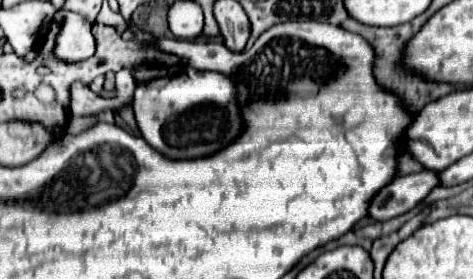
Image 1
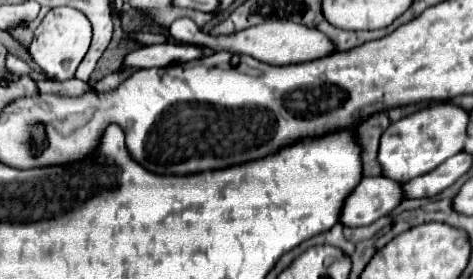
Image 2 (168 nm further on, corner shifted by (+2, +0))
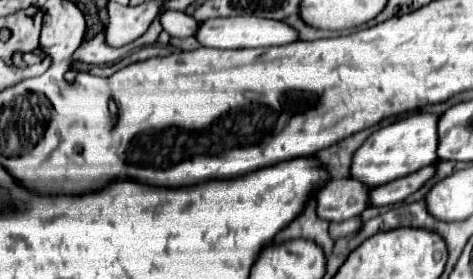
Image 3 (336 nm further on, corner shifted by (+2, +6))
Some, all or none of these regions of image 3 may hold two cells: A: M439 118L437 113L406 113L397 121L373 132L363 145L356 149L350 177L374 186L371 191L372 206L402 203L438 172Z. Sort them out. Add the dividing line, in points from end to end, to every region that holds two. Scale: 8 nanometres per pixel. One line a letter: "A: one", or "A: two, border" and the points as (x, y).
A: two, border (436, 163), (427, 164), (404, 176), (374, 187)

